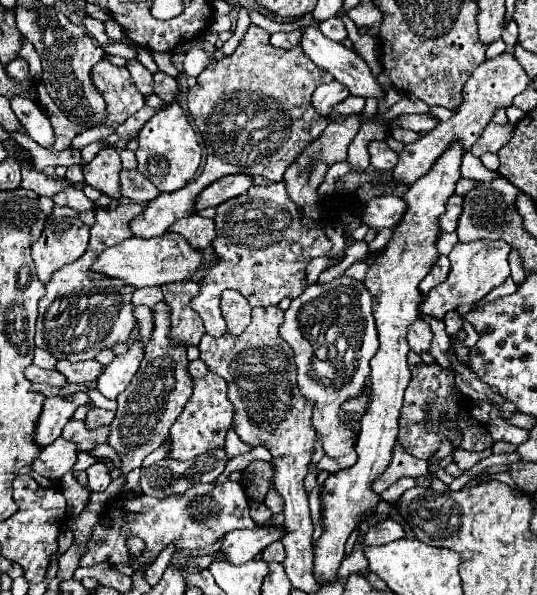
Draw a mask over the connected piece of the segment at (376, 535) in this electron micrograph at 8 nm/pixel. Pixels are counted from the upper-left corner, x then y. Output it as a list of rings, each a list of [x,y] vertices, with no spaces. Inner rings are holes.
[[[383,519],[375,527],[369,529],[363,543],[365,545],[385,545],[385,543],[391,543],[391,541],[397,541],[403,537],[405,537],[405,531],[395,519]]]

